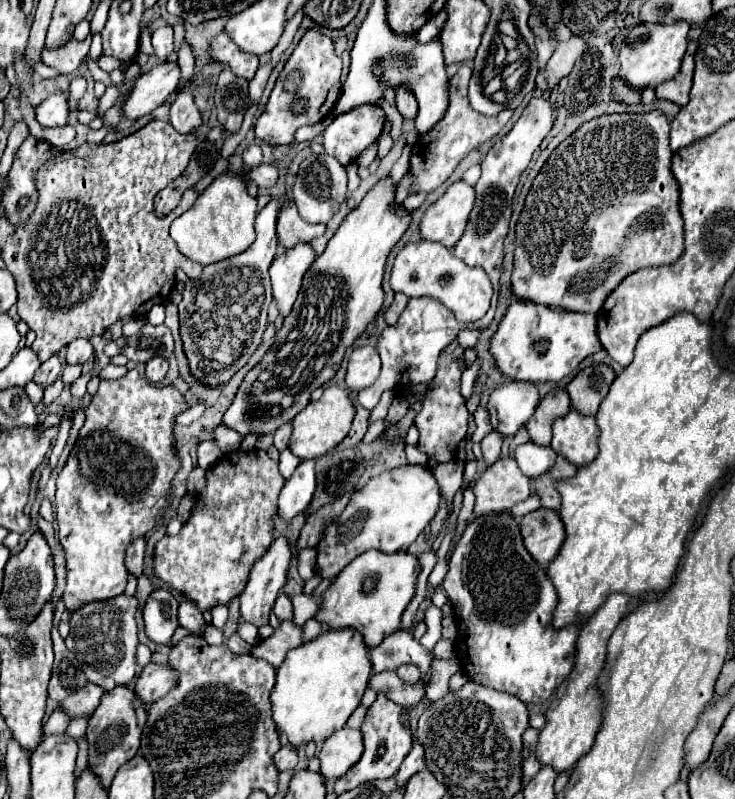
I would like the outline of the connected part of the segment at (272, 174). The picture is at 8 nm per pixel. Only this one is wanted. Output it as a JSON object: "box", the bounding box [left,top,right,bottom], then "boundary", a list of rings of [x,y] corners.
{"box":[244,164,278,188],"boundary":[[[260,164],[260,166],[252,168],[252,170],[248,170],[246,176],[244,176],[244,180],[250,180],[250,182],[262,186],[262,188],[274,186],[276,178],[278,178],[278,170],[276,170],[274,164]]]}

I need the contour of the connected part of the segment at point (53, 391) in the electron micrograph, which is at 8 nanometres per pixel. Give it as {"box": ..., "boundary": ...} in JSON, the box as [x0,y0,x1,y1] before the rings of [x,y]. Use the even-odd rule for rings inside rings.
{"box":[44,379,64,406],"boundary":[[[61,379],[55,380],[48,388],[44,390],[44,400],[46,400],[46,406],[49,406],[51,402],[56,399],[59,394],[62,392],[64,384]],[[46,396],[48,396],[46,398]]]}

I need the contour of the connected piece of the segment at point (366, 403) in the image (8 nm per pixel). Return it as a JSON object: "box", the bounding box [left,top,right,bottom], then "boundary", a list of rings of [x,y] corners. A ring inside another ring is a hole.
{"box":[356,294,498,410],"boundary":[[[494,294],[492,298],[492,306],[488,310],[488,314],[474,324],[462,324],[454,318],[454,314],[446,308],[440,301],[428,296],[420,296],[420,298],[410,298],[402,316],[398,318],[396,324],[386,326],[380,336],[378,336],[378,344],[376,350],[382,358],[382,372],[380,378],[374,382],[374,386],[370,386],[368,390],[358,392],[356,402],[366,408],[366,410],[374,410],[374,406],[378,404],[380,396],[384,390],[392,390],[394,392],[394,380],[398,380],[398,384],[426,384],[428,380],[434,378],[436,374],[436,360],[440,356],[440,352],[444,348],[448,348],[460,330],[466,328],[488,328],[488,324],[494,318],[494,310],[496,310],[496,298],[498,294]]]}

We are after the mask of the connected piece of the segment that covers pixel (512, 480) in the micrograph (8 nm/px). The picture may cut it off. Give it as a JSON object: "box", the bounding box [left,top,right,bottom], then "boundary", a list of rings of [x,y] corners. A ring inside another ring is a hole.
{"box":[472,458,532,514],"boundary":[[[500,458],[472,484],[476,496],[474,514],[508,512],[516,502],[532,494],[532,482],[520,472],[514,458]]]}

